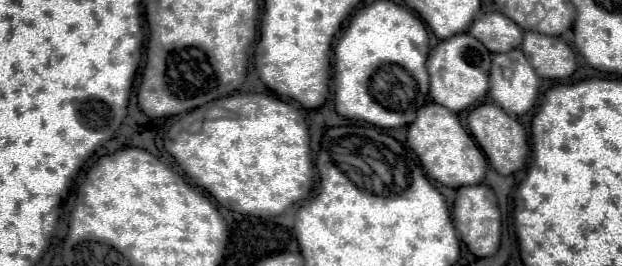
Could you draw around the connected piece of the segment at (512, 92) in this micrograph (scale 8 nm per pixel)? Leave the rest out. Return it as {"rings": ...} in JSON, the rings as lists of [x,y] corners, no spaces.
{"rings":[[[521,49],[491,57],[489,95],[507,115],[525,115],[533,109],[539,93],[539,77],[529,67]]]}

